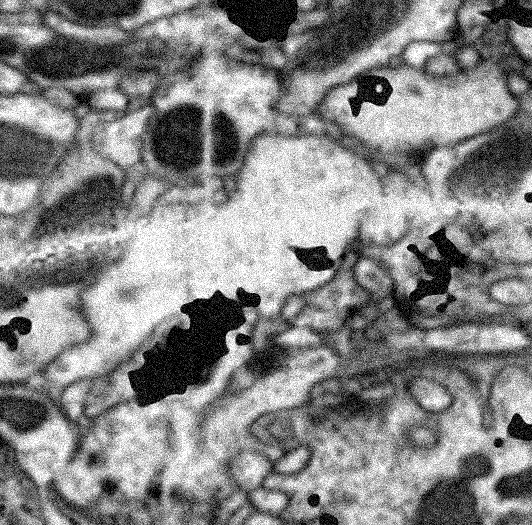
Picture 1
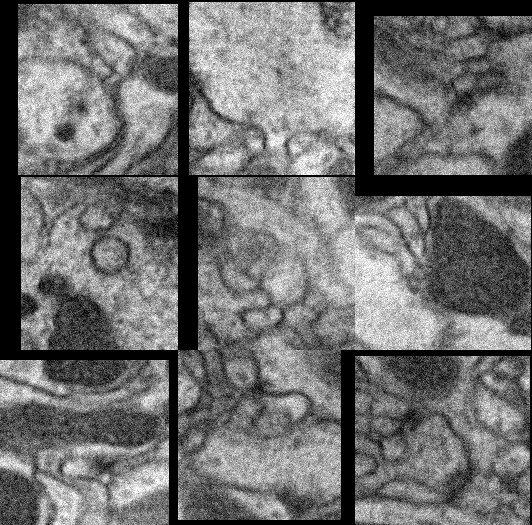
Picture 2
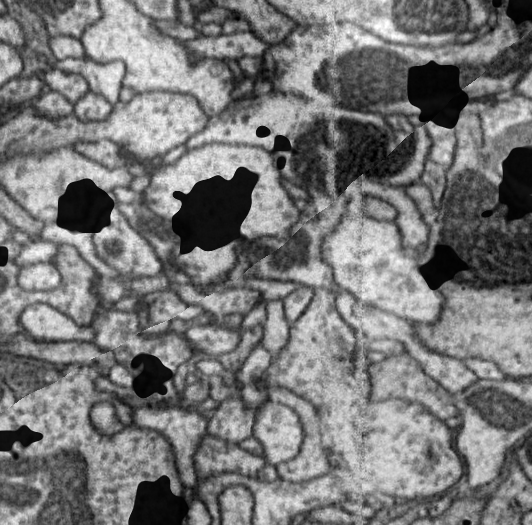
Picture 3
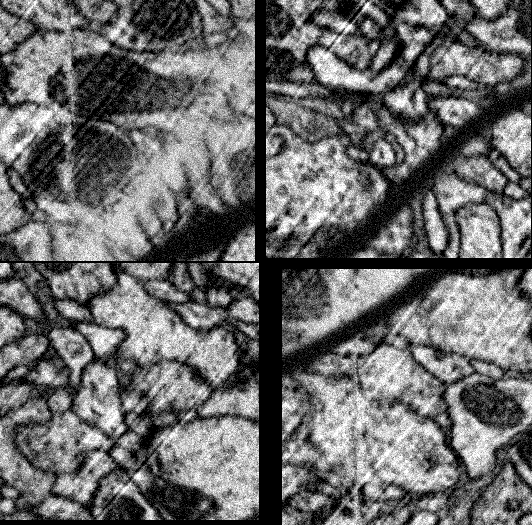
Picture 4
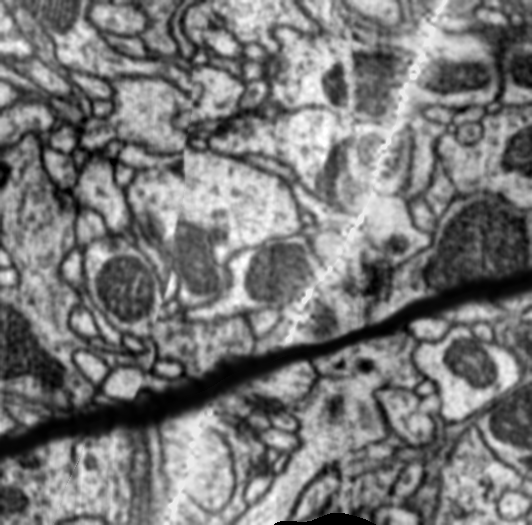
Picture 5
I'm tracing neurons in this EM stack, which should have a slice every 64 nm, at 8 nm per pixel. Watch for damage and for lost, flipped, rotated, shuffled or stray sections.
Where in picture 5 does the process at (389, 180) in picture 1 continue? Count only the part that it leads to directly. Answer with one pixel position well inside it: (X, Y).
(97, 188)

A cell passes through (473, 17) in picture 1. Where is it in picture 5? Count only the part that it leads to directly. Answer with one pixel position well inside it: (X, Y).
(97, 89)

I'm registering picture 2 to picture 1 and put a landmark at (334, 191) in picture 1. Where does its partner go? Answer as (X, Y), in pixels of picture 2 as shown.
(229, 21)

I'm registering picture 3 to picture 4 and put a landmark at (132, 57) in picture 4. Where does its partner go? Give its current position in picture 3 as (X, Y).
(394, 52)

